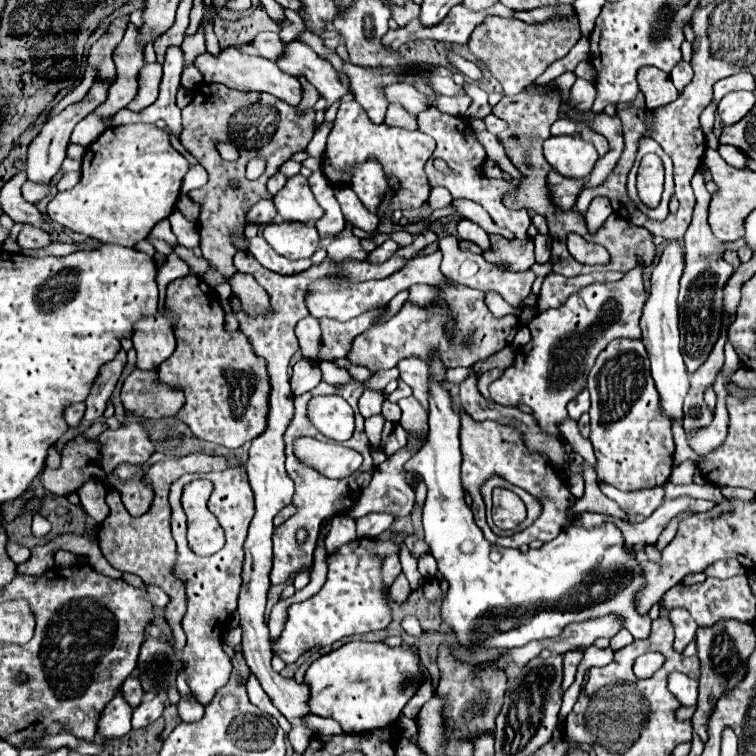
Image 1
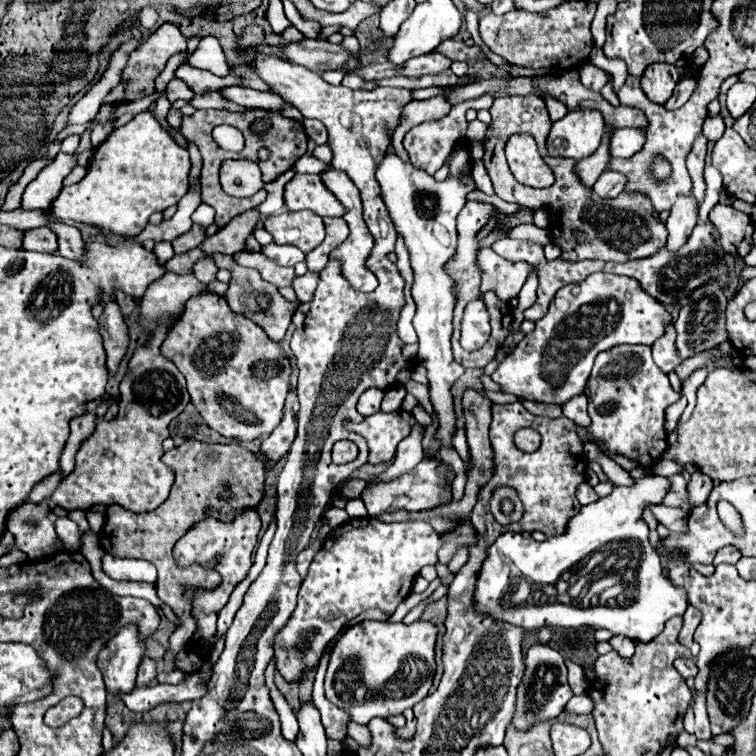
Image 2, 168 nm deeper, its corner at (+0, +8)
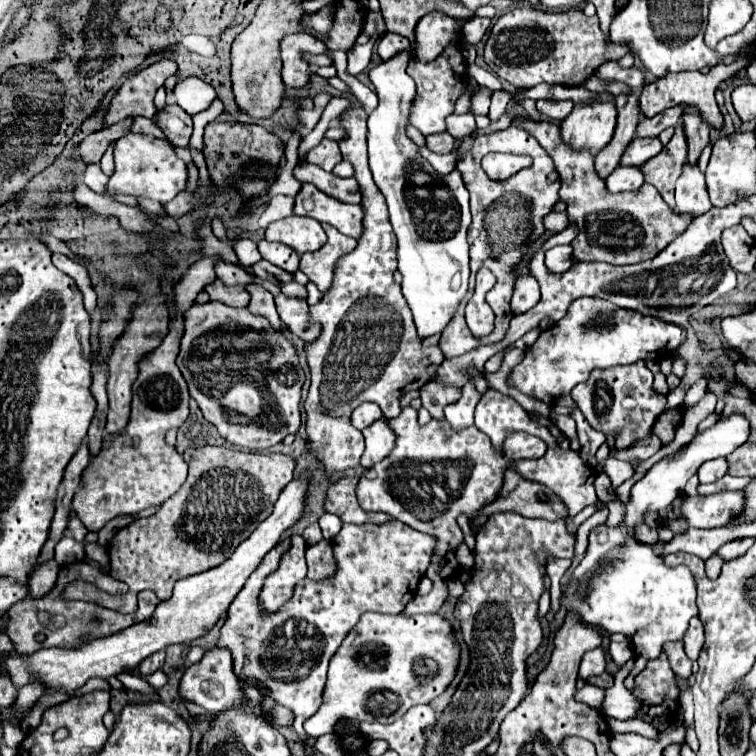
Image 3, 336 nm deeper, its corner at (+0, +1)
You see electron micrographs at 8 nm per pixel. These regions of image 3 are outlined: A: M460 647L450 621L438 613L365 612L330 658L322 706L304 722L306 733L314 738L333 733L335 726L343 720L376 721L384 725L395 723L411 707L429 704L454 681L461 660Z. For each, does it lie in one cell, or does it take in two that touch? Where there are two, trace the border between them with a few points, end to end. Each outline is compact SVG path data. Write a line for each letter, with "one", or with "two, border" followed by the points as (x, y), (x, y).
A: one

